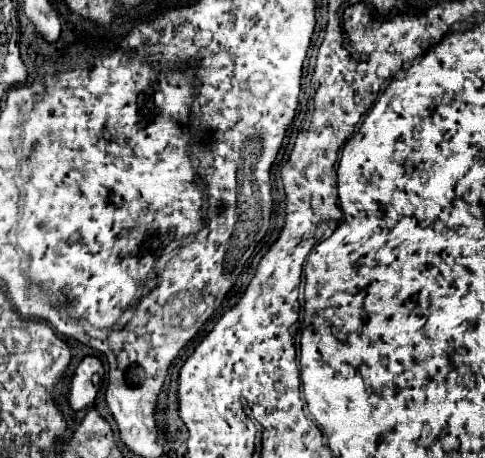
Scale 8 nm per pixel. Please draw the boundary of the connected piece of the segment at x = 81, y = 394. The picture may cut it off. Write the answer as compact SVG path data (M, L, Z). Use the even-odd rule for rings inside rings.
M86 356L82 362L76 366L72 380L70 380L70 390L68 390L68 404L72 410L82 410L90 406L100 390L100 384L104 380L104 366L96 356Z

